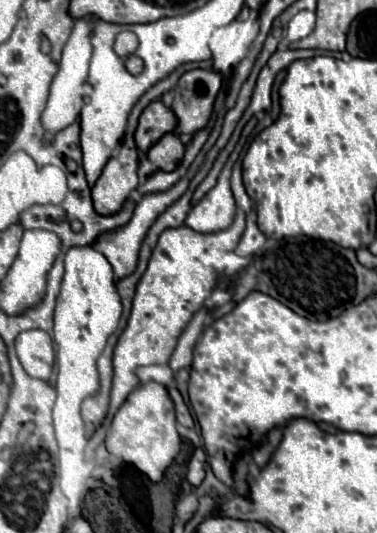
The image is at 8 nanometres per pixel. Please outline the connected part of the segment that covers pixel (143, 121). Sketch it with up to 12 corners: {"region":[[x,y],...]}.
{"region":[[162,100],[140,114],[136,144],[148,150],[176,130],[176,114]]}

